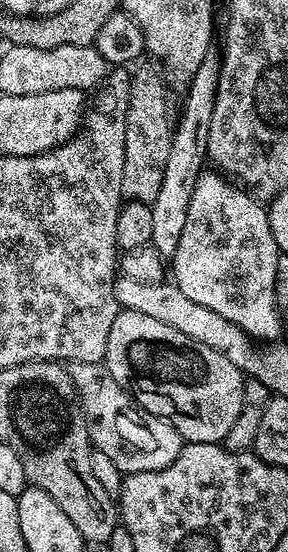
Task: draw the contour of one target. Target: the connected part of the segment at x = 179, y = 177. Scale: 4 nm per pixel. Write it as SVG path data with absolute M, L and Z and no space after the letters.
M209 53L205 61L197 65L197 73L193 73L191 82L186 84L187 96L183 99L183 111L181 107L177 115L175 136L169 149L169 161L165 161L165 177L161 181L161 190L157 193L157 201L150 203L153 213L150 246L164 257L177 253L177 241L181 241L181 233L185 230L185 216L189 213L189 197L193 197L195 183L203 174L205 164L208 162L209 121L213 121L213 105L217 97L217 81L219 80L219 61L218 54Z

